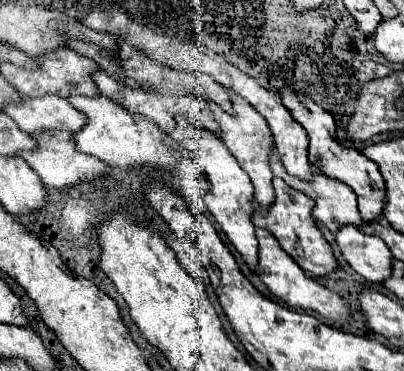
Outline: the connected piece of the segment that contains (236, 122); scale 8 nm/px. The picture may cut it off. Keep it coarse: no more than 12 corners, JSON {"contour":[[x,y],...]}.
{"contour":[[232,94],[234,116],[208,100],[222,140],[248,172],[260,210],[274,202],[266,120]]}

